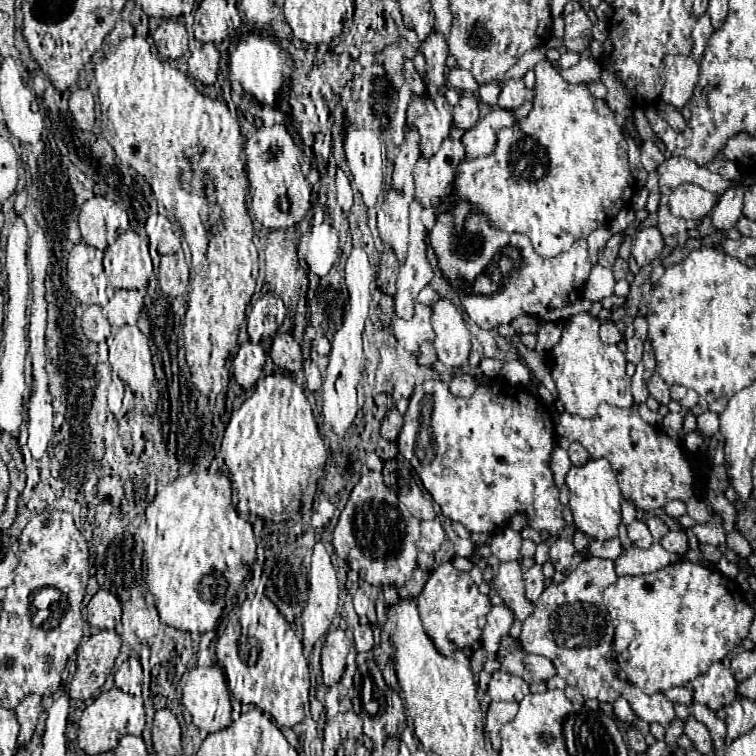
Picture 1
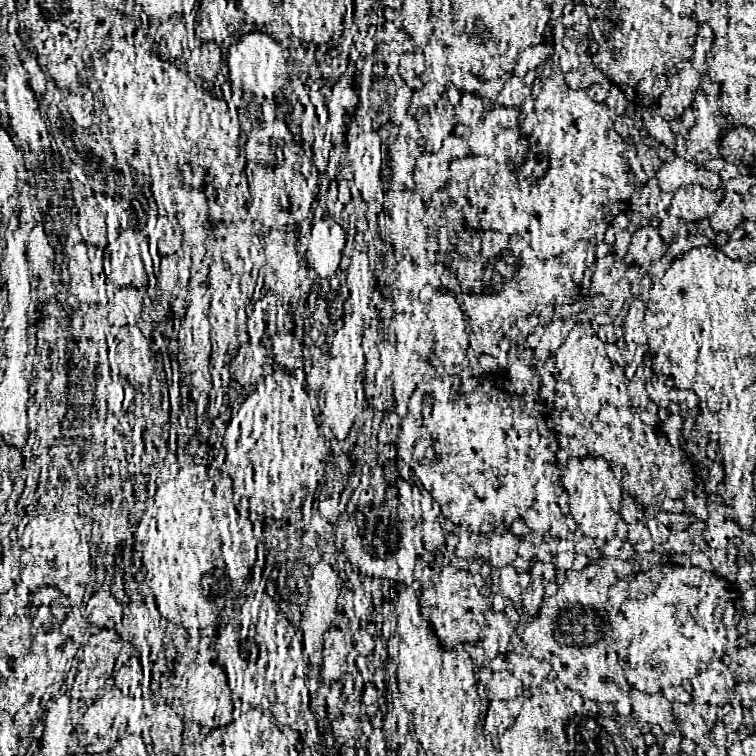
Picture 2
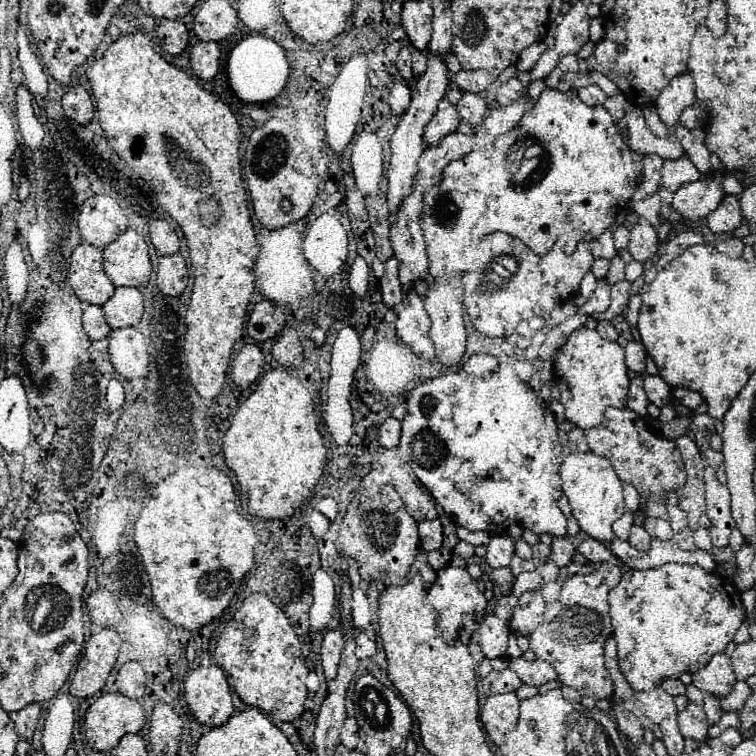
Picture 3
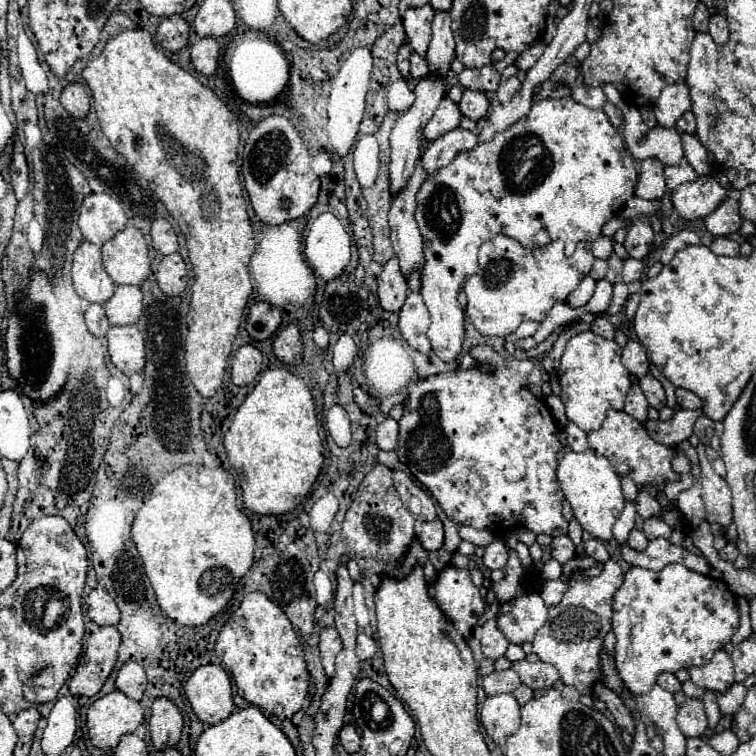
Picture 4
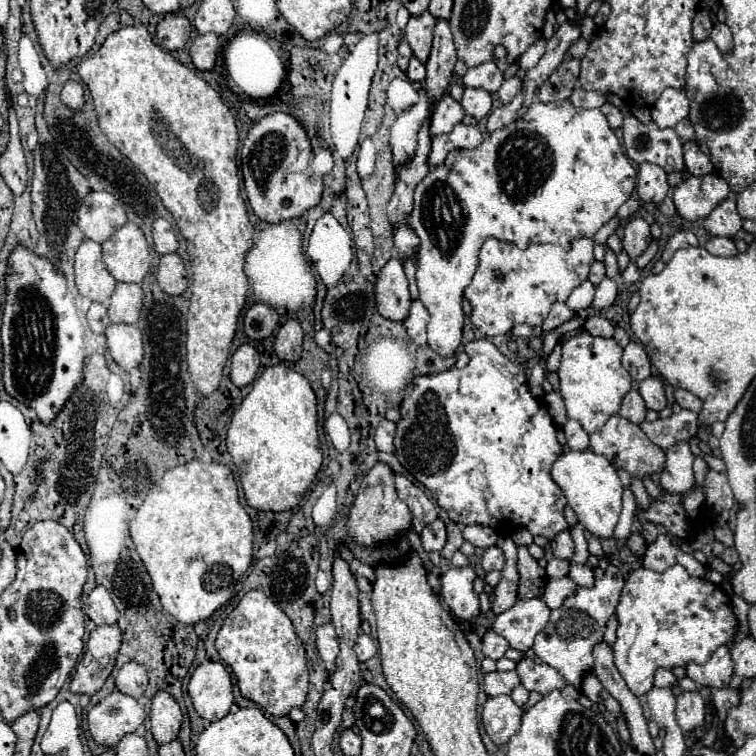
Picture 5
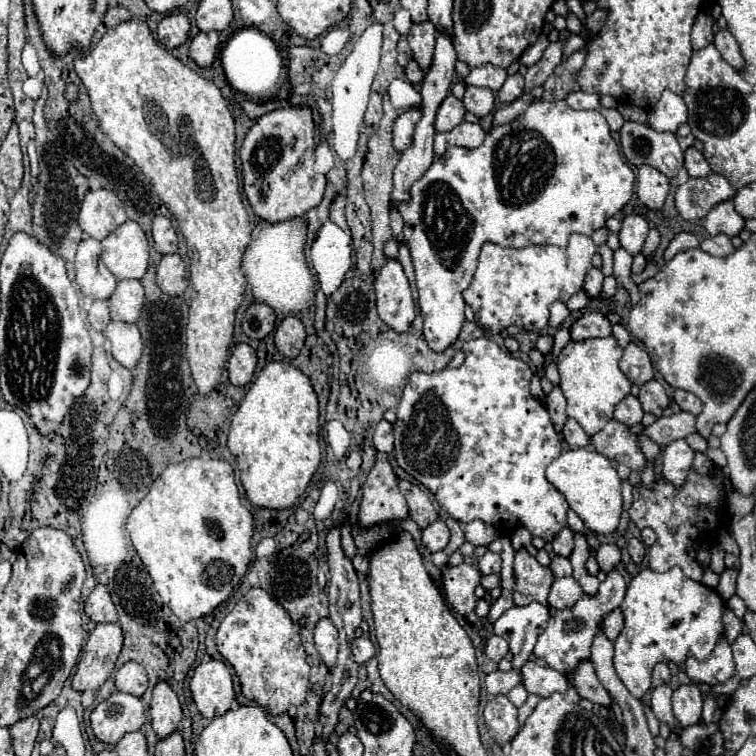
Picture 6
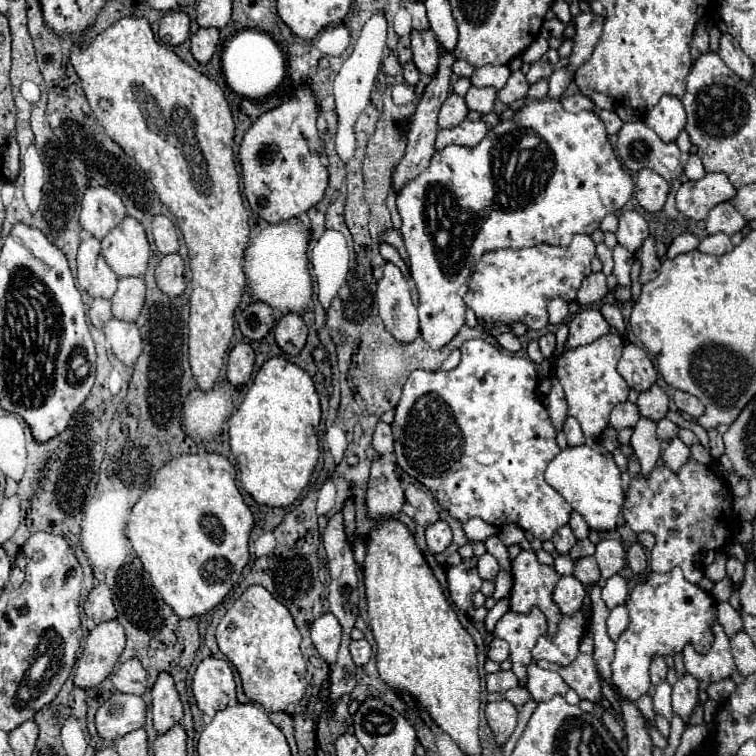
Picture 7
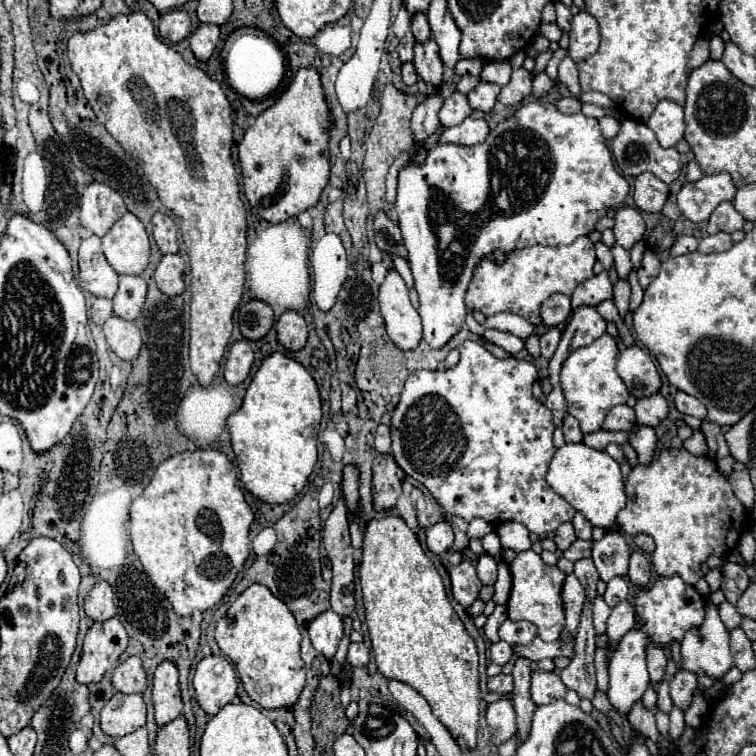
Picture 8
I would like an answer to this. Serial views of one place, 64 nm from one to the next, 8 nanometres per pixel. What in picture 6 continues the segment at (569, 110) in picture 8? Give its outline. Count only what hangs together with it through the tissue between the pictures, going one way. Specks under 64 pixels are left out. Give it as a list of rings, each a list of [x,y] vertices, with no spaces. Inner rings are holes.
[[[572,92],[566,98],[568,106],[574,110],[598,110],[600,108],[600,96],[598,94],[586,94],[586,92]]]

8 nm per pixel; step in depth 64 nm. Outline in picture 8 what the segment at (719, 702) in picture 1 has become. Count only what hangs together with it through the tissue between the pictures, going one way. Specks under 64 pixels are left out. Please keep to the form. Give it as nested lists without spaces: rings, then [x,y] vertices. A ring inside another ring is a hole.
[[[710,600],[704,624],[688,630],[682,640],[682,666],[696,676],[710,676],[714,680],[720,680],[734,666],[728,648],[728,630]]]

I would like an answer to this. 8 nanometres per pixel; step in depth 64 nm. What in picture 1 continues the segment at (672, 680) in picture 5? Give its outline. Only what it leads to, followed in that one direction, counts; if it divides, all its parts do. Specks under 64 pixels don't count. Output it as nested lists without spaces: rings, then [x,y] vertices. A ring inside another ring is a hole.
[[[678,686],[678,688],[670,688],[664,692],[668,700],[676,702],[676,704],[684,704],[684,706],[692,706],[692,690],[688,686]]]

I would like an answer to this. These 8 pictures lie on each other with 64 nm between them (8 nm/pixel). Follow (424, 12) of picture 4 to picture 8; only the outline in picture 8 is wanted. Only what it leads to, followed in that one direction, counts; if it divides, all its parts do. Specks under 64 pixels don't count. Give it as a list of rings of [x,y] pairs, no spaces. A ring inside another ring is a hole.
[[[432,38],[426,42],[414,44],[414,66],[416,66],[418,76],[424,82],[428,82],[436,88],[444,84],[444,78],[442,78],[444,64],[442,64],[442,58],[438,54],[438,44]]]

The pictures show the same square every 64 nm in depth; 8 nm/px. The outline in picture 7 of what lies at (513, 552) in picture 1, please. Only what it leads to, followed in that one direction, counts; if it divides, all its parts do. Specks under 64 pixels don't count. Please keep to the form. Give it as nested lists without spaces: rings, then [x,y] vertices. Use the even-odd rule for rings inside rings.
[[[488,552],[478,558],[476,568],[478,568],[480,578],[484,578],[484,580],[496,580],[496,576],[498,576],[498,572],[500,572],[498,560],[496,560],[492,554],[488,554]]]

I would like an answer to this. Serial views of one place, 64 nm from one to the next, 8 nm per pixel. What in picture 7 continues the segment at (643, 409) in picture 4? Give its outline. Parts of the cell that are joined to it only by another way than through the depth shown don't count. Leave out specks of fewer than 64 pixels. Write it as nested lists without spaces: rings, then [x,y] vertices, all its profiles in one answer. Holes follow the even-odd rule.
[[[620,402],[618,406],[614,406],[612,414],[610,414],[610,426],[612,428],[634,428],[636,422],[640,418],[638,406],[632,402]]]

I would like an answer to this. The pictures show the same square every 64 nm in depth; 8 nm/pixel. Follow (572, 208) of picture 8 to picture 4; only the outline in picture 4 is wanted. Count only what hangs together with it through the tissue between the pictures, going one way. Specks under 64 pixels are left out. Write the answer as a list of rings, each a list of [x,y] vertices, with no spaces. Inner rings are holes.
[[[566,96],[566,98],[544,98],[544,100],[536,100],[530,114],[526,118],[520,118],[518,122],[514,122],[510,128],[506,128],[504,132],[496,134],[490,142],[480,142],[476,148],[472,150],[466,150],[466,152],[460,152],[448,166],[444,166],[442,170],[438,170],[434,176],[430,176],[418,196],[416,196],[416,222],[418,222],[418,228],[424,236],[424,254],[426,254],[426,262],[424,266],[420,268],[420,274],[422,274],[422,286],[420,286],[420,294],[430,310],[430,316],[432,316],[432,324],[428,328],[428,338],[432,342],[432,350],[436,352],[436,356],[440,356],[444,362],[452,362],[456,360],[462,351],[462,341],[465,336],[465,311],[462,310],[460,302],[458,301],[458,292],[460,288],[464,286],[464,282],[478,272],[478,248],[482,242],[494,238],[496,234],[506,234],[514,240],[518,240],[522,246],[526,248],[534,248],[534,246],[544,246],[544,244],[550,244],[558,238],[562,238],[566,242],[566,252],[574,252],[576,244],[578,242],[594,242],[600,234],[602,234],[602,226],[612,218],[616,216],[616,212],[622,208],[628,199],[634,194],[635,186],[638,180],[638,170],[634,159],[628,154],[626,148],[624,148],[624,140],[617,133],[616,128],[612,126],[612,122],[608,120],[606,112],[604,110],[592,110],[592,108],[586,108],[582,104],[578,104],[574,98]],[[538,146],[538,154],[532,156],[530,160],[530,150]]]

